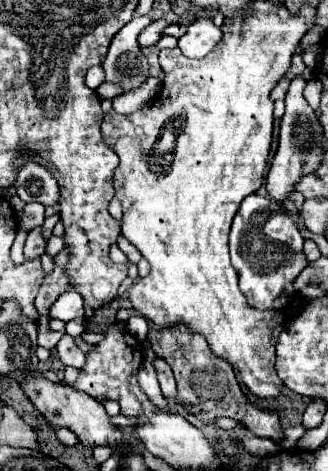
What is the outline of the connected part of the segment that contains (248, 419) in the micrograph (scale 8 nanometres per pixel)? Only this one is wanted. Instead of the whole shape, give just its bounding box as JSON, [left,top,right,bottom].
[148,324,282,442]

